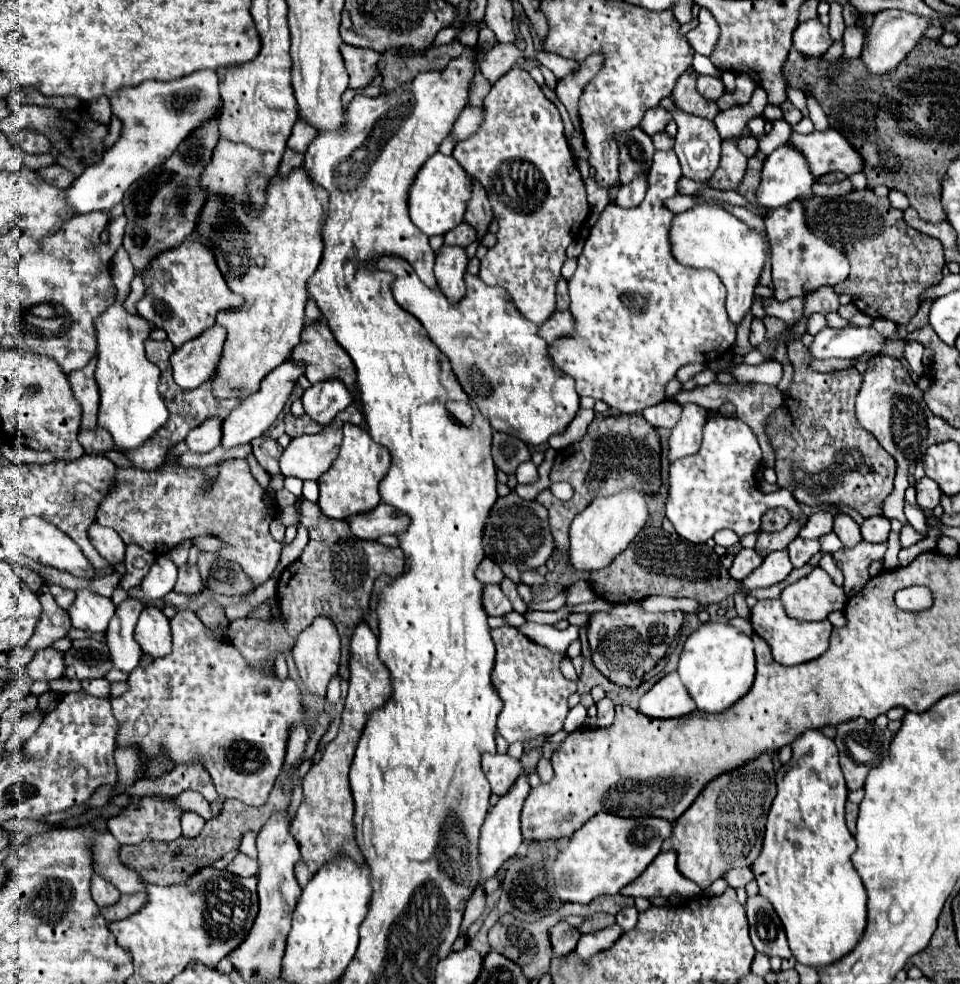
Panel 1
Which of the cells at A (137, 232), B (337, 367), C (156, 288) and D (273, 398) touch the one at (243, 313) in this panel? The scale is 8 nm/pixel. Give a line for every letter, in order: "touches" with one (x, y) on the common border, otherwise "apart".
A: touches (200, 211)
B: touches (298, 343)
C: touches (219, 310)
D: touches (264, 377)

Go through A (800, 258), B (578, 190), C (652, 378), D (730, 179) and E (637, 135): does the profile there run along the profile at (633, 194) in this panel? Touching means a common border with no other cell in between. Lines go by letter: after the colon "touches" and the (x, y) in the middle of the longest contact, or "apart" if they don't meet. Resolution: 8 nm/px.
A: apart
B: apart
C: touches (641, 200)
D: apart
E: touches (634, 178)

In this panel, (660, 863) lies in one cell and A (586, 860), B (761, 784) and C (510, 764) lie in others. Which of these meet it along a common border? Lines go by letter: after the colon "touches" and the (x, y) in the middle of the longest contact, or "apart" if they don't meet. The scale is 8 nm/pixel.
A: touches (640, 873)
B: touches (680, 871)
C: apart

